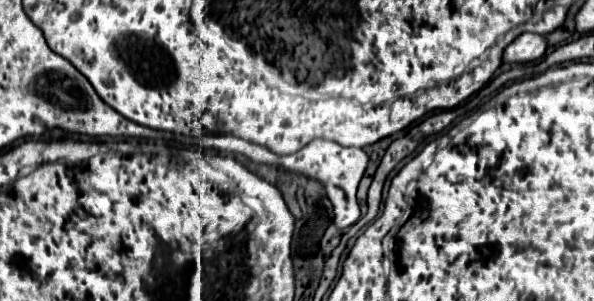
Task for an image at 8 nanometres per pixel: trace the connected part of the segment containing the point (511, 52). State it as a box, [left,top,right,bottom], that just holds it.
[504,34,548,62]

